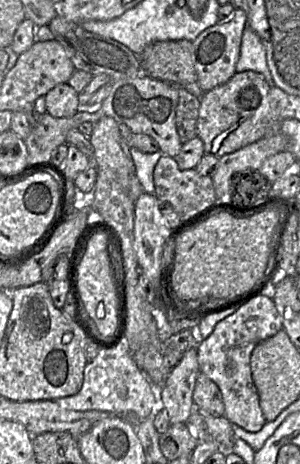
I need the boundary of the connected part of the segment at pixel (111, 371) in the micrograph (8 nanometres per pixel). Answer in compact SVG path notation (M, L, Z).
M125 337L115 347L99 350L93 361L86 364L81 389L73 396L55 400L62 408L70 411L101 411L110 414L129 414L130 425L137 427L140 420L156 415L154 386L137 367L130 356Z

